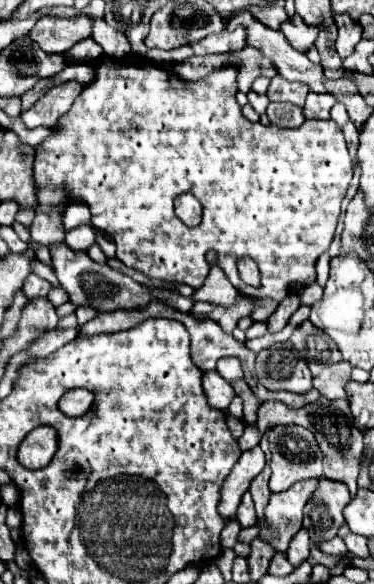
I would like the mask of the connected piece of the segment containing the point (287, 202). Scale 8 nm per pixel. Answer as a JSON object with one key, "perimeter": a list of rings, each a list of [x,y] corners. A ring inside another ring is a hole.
{"perimeter":[[[110,58],[102,60],[96,66],[96,78],[94,84],[88,84],[82,94],[74,100],[72,108],[66,112],[66,116],[62,116],[62,120],[56,126],[56,132],[44,140],[40,144],[40,152],[44,154],[36,154],[36,162],[34,162],[34,178],[38,178],[38,196],[40,196],[40,208],[52,208],[54,202],[58,200],[82,200],[88,204],[90,212],[92,212],[92,226],[100,232],[106,232],[114,244],[116,244],[116,258],[122,260],[128,268],[134,268],[150,278],[160,278],[166,282],[186,282],[190,284],[194,290],[198,290],[198,286],[202,286],[204,278],[210,272],[210,262],[206,260],[206,254],[212,250],[216,252],[216,264],[226,270],[228,280],[244,294],[250,298],[272,298],[276,302],[282,302],[290,292],[292,286],[296,282],[308,286],[316,280],[316,260],[328,250],[332,238],[334,238],[334,230],[338,224],[338,216],[340,216],[340,202],[346,196],[348,184],[352,180],[352,162],[350,162],[350,154],[346,148],[346,140],[342,136],[342,130],[336,126],[334,120],[306,120],[300,128],[296,130],[286,130],[286,128],[278,128],[274,124],[252,124],[250,120],[246,120],[242,116],[242,110],[236,102],[236,92],[238,92],[238,82],[236,82],[236,74],[238,74],[240,62],[238,60],[230,60],[226,62],[220,70],[212,72],[206,78],[200,78],[196,82],[180,82],[180,88],[172,88],[170,80],[180,80],[176,78],[176,74],[154,66],[154,62],[146,60],[146,58],[126,58],[124,64],[112,64]],[[190,192],[194,194],[200,204],[204,206],[204,216],[202,216],[202,224],[196,228],[188,228],[184,226],[184,222],[178,220],[178,216],[174,214],[174,198]],[[248,256],[252,258],[258,268],[260,268],[260,276],[262,276],[262,284],[260,288],[248,286],[238,278],[236,272],[236,260]]]}

